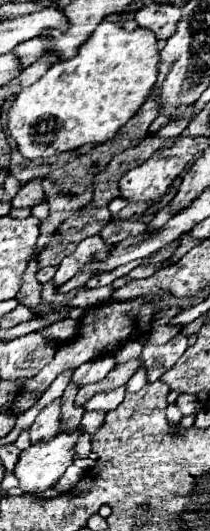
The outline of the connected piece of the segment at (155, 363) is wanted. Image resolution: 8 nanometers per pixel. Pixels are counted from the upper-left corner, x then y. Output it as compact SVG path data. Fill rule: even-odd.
M147 334L139 338L139 342L143 344L143 354L141 358L145 358L145 368L149 374L149 382L159 380L159 376L163 372L167 372L187 350L187 338L183 334L177 334L173 340L169 340L167 344L149 344L147 342Z

